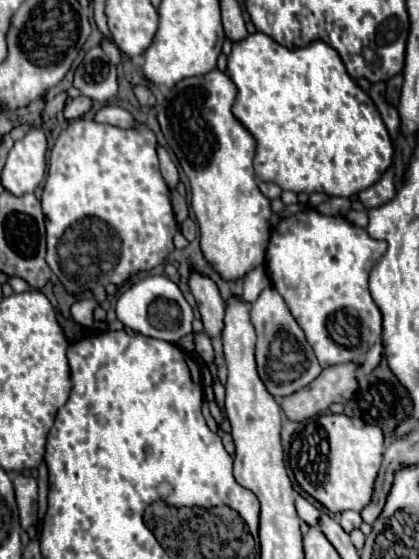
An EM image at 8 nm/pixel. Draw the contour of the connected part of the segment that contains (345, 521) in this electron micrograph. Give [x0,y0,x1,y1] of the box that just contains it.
[340,510,364,532]

